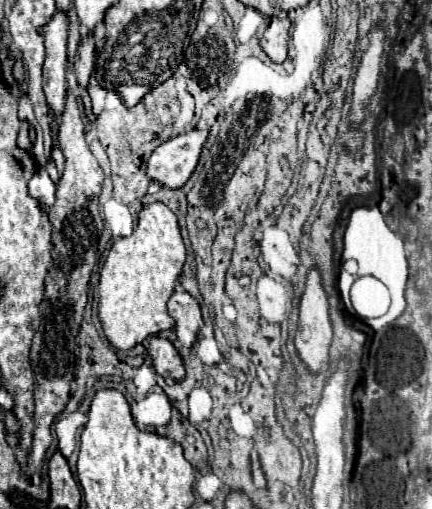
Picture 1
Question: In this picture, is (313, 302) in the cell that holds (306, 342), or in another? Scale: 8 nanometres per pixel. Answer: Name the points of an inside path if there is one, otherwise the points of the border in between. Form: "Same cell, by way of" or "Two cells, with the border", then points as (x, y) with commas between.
Same cell, by way of (311, 346)

